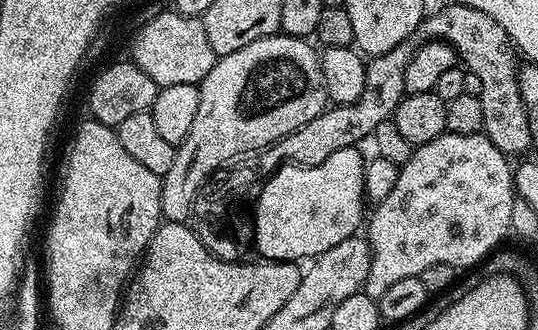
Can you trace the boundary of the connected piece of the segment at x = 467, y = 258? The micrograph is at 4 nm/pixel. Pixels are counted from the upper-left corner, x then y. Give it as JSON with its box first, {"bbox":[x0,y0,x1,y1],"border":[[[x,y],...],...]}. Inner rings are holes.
{"bbox":[363,132,517,299],"border":[[[445,132],[442,136],[438,136],[434,140],[430,140],[426,144],[415,147],[410,156],[410,160],[406,160],[406,164],[400,167],[398,172],[398,180],[394,184],[394,189],[390,191],[390,196],[386,196],[386,200],[375,203],[373,212],[366,222],[366,237],[368,246],[372,250],[372,259],[370,260],[370,272],[364,281],[363,293],[369,294],[371,298],[380,299],[382,292],[387,292],[397,280],[406,280],[407,278],[419,278],[422,272],[426,272],[426,268],[430,268],[430,264],[450,264],[457,268],[472,268],[480,264],[494,250],[501,245],[500,242],[504,237],[509,237],[511,231],[511,213],[513,205],[517,198],[514,189],[514,166],[509,155],[504,154],[498,148],[494,148],[494,144],[490,144],[490,140],[481,132],[479,134],[449,134]]]}

